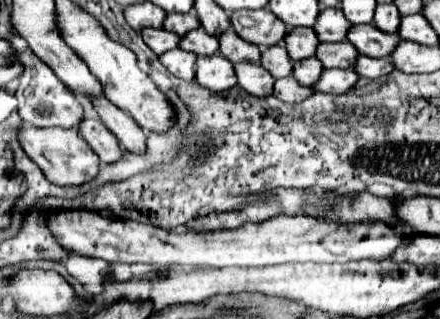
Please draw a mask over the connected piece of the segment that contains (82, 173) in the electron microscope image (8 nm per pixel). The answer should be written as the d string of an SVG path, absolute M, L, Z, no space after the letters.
M25 126L19 132L19 140L27 156L43 170L49 182L59 186L83 186L99 172L99 158L89 144L79 136L77 130L65 128L31 128Z

